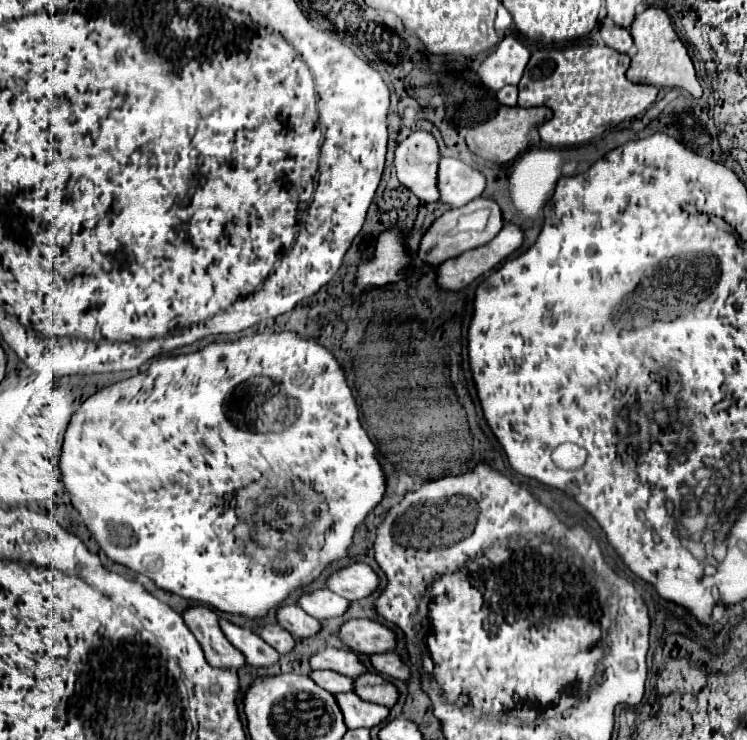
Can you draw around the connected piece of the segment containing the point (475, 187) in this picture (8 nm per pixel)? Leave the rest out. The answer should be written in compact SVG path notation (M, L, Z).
M440 158L438 190L440 202L458 208L478 198L486 188L486 178L472 166L456 158Z

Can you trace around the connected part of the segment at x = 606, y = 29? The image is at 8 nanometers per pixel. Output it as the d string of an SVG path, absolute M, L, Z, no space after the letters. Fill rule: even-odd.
M602 26L600 36L606 46L618 50L618 52L628 52L632 48L632 36L630 30L620 28L620 26Z

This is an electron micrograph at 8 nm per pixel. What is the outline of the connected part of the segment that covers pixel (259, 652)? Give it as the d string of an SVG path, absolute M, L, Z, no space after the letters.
M220 620L220 626L226 638L246 656L248 664L256 668L270 668L280 660L280 654L272 646L268 646L258 634L244 630L240 626L234 626L228 620Z

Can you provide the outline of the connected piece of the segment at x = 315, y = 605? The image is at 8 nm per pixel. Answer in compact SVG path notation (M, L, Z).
M314 590L314 592L306 592L300 596L298 604L302 606L302 610L318 620L328 620L328 618L336 618L348 612L350 602L346 598L340 598L338 594L334 594L332 590Z

